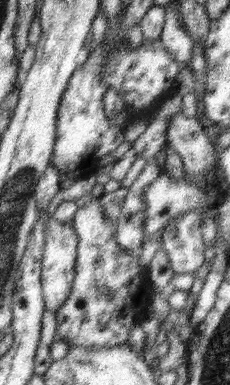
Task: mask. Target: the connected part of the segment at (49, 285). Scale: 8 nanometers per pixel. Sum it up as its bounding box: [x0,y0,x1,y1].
[42,218,78,313]

